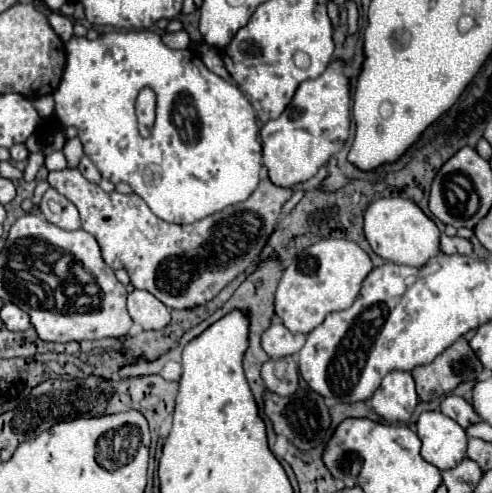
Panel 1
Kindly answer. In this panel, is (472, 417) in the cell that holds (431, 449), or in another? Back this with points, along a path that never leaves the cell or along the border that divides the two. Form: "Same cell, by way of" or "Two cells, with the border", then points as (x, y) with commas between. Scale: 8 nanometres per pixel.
Two cells, with the border (439, 409), (442, 411), (442, 414), (449, 416), (450, 418), (452, 418), (452, 420), (458, 422), (458, 424), (460, 424), (462, 428), (466, 429)

